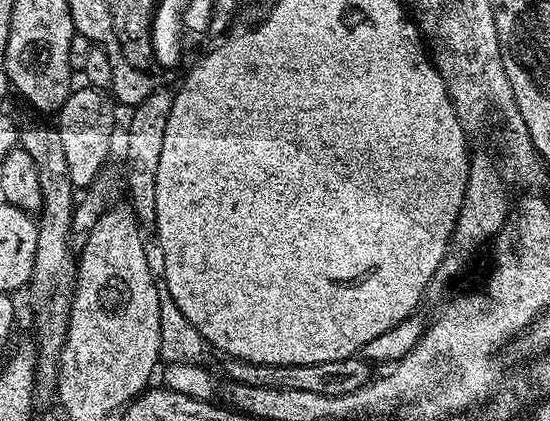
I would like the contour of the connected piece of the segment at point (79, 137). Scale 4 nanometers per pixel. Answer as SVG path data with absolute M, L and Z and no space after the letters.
M89 85L71 90L68 101L56 112L56 126L61 139L64 140L64 153L68 157L68 177L72 177L75 188L87 189L96 181L107 166L106 158L110 155L110 146L114 143L114 107L111 96L105 90Z

